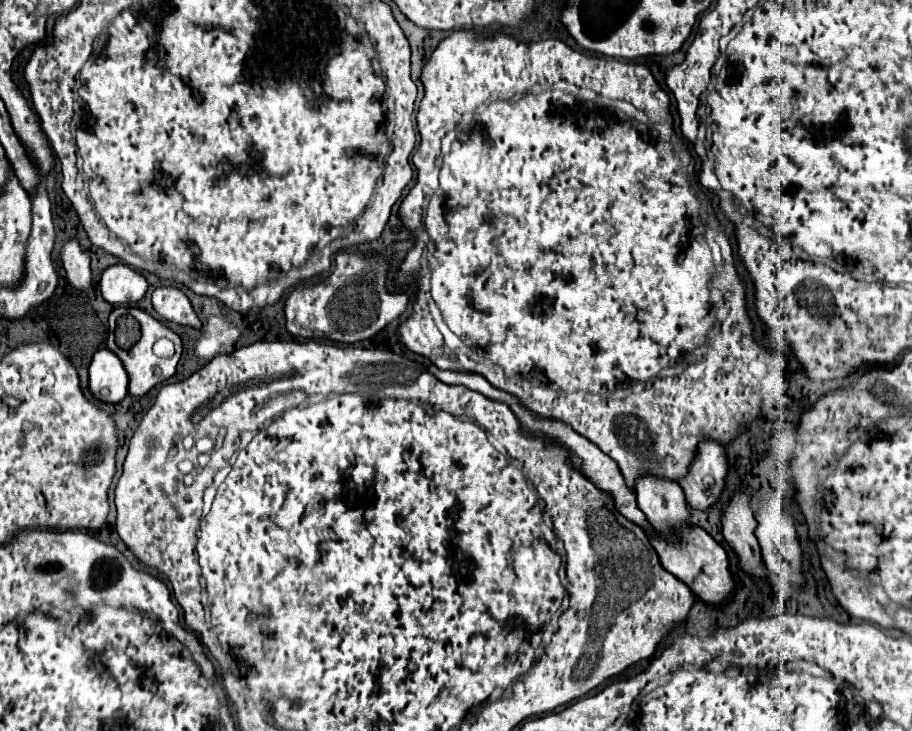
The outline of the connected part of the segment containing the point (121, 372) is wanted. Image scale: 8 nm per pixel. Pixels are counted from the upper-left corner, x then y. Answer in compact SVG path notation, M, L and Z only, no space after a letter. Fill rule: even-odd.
M107 348L95 352L89 364L89 390L107 404L119 404L127 396L127 372Z

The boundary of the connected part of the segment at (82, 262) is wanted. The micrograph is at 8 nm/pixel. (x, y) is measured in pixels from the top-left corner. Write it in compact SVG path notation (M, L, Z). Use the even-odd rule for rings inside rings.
M75 240L65 242L63 246L63 266L67 270L69 284L77 292L85 292L91 288L91 268L89 268L89 254L81 250Z

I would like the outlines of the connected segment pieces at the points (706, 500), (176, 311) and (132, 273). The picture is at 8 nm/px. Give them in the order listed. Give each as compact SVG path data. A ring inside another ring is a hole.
M701 442L697 456L691 464L689 476L683 478L681 488L687 504L697 510L707 510L721 498L727 478L727 454L725 448L715 442Z
M157 288L151 296L153 308L155 312L167 320L167 322L175 322L181 326L191 326L195 330L201 328L201 322L197 318L197 314L191 308L189 298L177 290L177 288Z
M115 264L103 272L99 288L109 304L135 304L145 296L147 280L131 266Z

